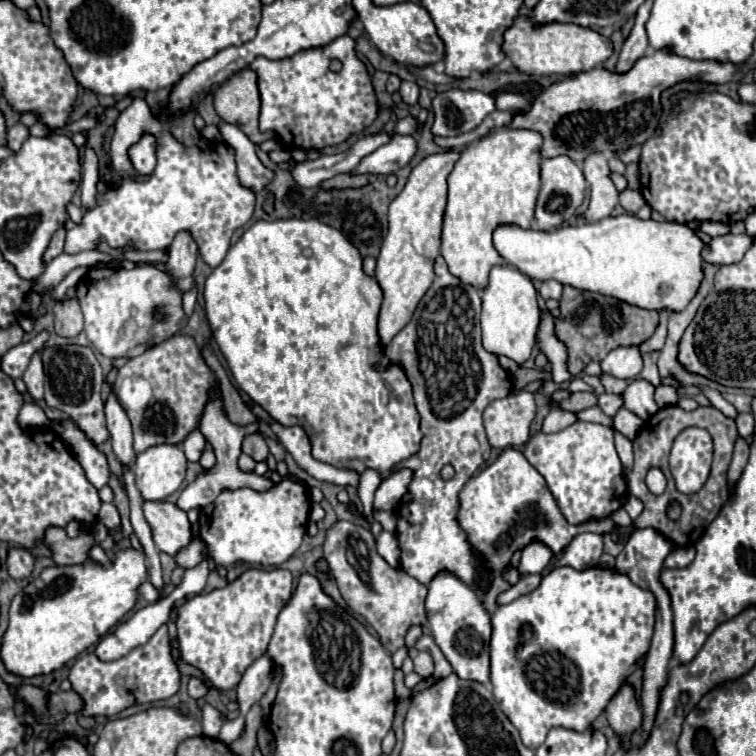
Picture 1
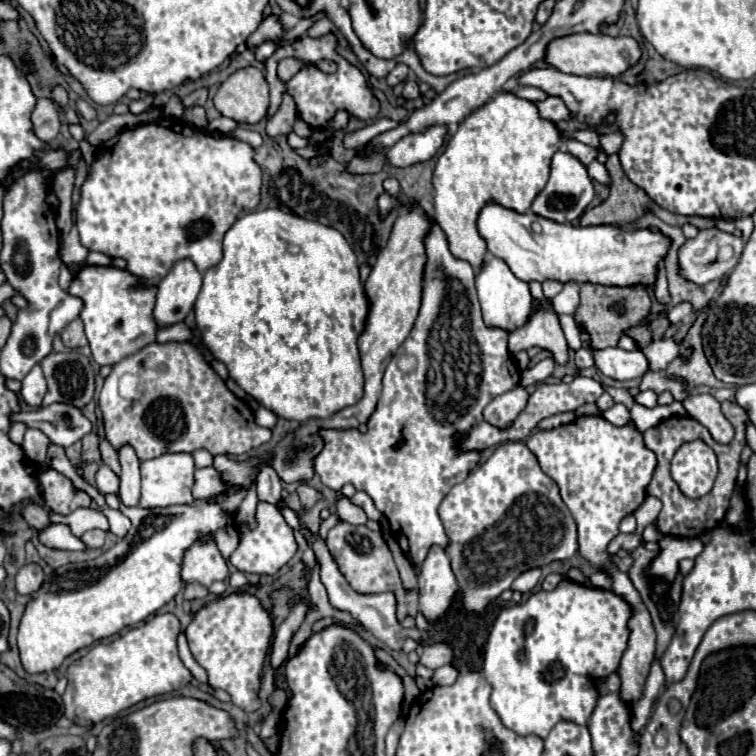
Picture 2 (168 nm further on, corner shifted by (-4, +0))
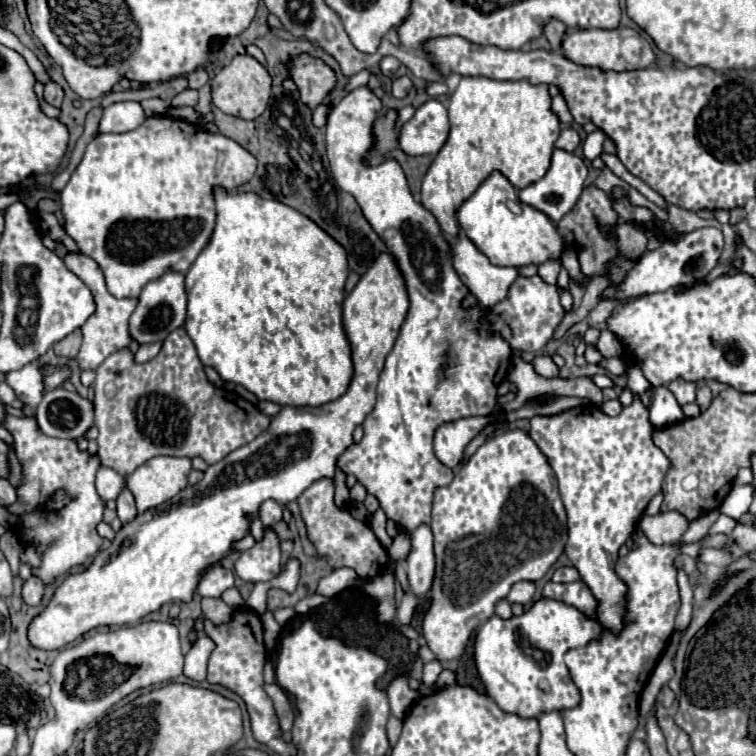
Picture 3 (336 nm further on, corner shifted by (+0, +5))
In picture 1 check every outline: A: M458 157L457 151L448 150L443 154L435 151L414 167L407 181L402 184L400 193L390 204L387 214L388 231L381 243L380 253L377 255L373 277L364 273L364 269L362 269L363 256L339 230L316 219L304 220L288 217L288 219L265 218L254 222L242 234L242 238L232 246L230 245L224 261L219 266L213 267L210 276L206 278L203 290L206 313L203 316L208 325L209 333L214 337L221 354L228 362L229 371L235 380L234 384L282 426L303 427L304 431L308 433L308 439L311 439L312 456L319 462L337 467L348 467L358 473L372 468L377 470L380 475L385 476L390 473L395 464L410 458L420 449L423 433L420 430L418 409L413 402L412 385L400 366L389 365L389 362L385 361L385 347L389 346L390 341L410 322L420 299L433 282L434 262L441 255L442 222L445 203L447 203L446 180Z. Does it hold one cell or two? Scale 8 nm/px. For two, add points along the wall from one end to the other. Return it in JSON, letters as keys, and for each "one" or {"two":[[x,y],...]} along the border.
{"A":{"two":[[372,277],[375,279],[381,293],[376,328],[379,343],[384,347]]}}

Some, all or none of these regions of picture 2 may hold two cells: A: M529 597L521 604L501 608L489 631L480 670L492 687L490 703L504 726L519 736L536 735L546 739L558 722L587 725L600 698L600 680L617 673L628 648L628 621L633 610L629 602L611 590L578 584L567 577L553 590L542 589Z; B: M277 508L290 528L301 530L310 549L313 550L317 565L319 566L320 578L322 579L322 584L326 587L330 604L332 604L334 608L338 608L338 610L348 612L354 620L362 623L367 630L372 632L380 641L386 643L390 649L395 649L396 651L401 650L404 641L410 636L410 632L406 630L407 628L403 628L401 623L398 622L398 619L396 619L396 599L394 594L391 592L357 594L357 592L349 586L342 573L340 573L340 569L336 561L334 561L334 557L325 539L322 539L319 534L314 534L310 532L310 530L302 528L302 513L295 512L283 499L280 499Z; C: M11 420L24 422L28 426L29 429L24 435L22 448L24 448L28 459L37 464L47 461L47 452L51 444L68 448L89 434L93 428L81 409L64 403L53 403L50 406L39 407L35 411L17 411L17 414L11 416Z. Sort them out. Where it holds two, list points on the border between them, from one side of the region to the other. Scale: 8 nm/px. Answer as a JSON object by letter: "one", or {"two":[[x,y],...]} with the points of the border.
{"A":"one","B":"one","C":{"two":[[29,429],[31,427],[39,429],[52,443]]}}

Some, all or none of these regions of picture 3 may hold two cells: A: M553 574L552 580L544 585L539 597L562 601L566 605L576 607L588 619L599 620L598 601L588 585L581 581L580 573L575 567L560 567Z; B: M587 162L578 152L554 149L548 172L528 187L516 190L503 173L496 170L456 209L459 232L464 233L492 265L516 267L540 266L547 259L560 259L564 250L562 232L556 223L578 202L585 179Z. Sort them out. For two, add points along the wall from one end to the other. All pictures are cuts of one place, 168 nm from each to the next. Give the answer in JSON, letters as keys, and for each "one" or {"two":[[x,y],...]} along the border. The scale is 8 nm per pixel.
{"A":{"two":[[580,580],[570,582],[551,581]]},"B":{"two":[[517,190],[517,197],[522,202],[537,208],[555,223]]}}

